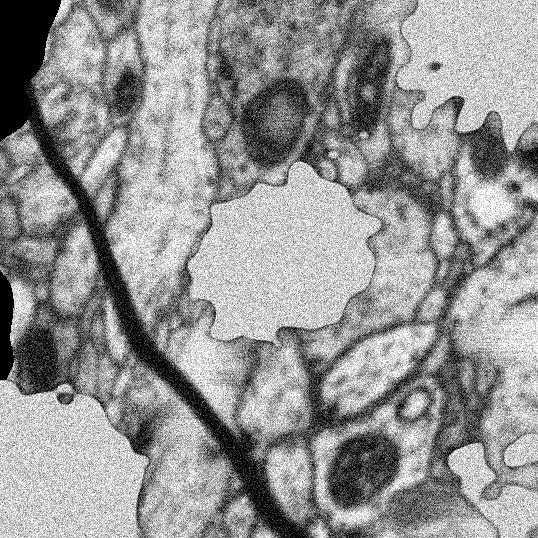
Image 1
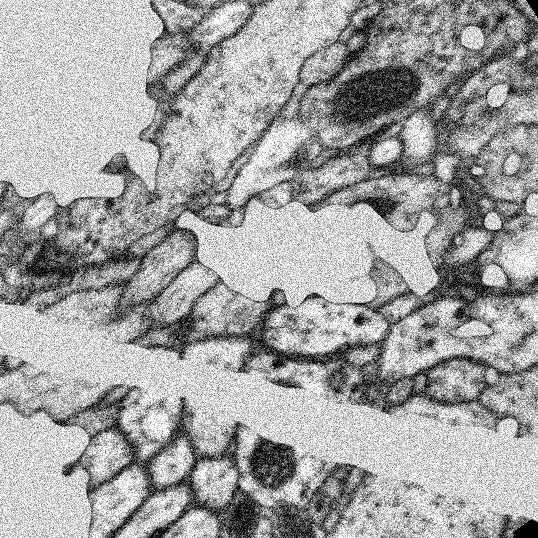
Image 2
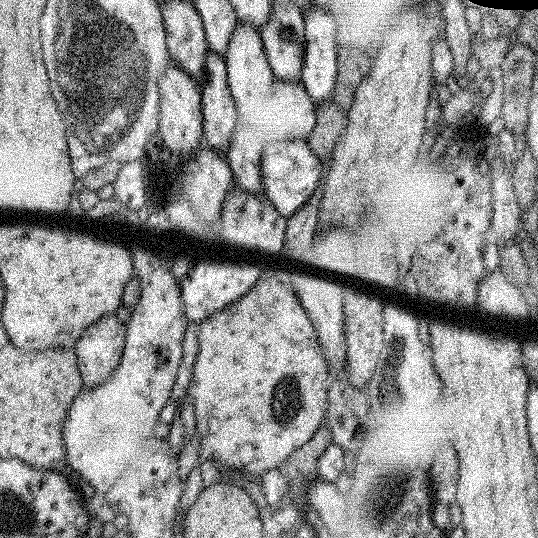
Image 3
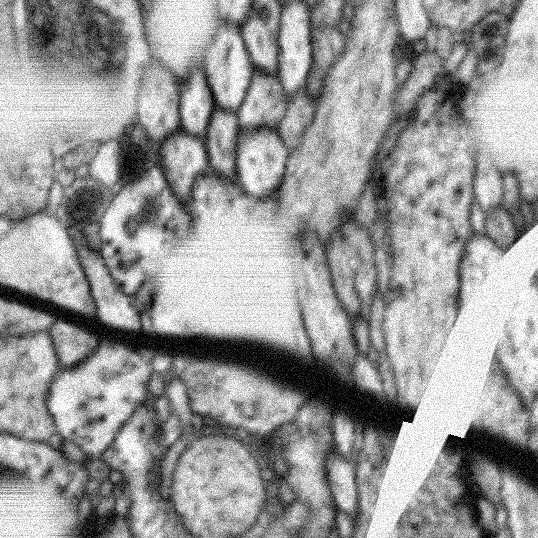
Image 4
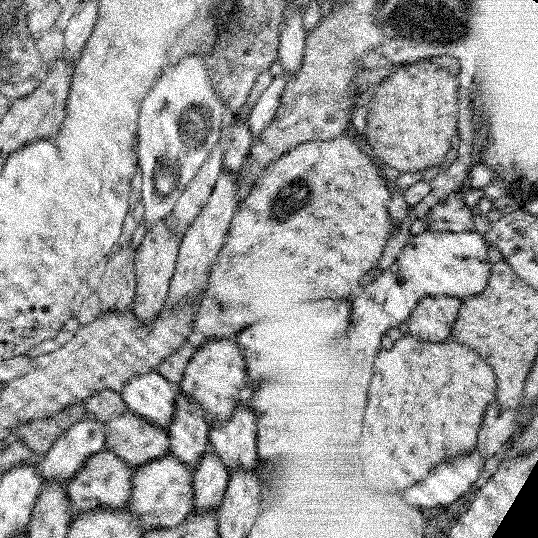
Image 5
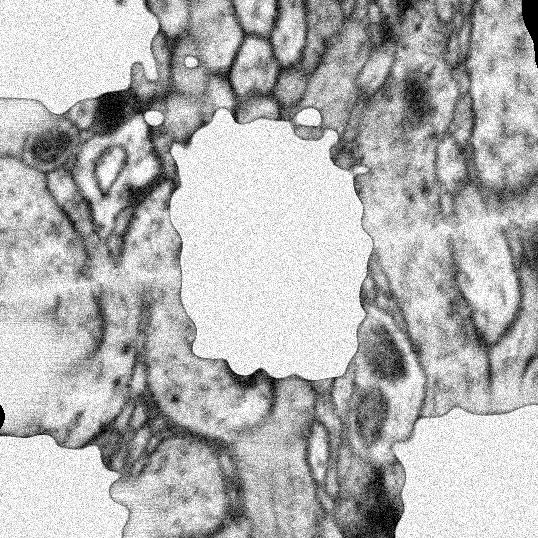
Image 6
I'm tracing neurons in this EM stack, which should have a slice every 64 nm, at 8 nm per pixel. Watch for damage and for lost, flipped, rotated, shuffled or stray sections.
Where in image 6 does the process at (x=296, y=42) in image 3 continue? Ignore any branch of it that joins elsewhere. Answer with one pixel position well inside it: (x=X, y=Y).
(x=257, y=8)

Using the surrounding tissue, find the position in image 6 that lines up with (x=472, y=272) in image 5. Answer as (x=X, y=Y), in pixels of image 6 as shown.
(x=55, y=412)

